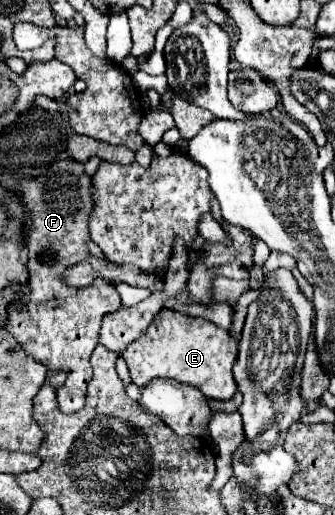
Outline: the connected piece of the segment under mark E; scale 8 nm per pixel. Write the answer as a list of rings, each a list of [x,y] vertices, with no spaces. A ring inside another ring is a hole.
[[[161,309],[151,325],[121,353],[135,385],[147,385],[153,377],[169,377],[199,387],[205,397],[229,399],[237,391],[231,367],[237,359],[237,341],[215,323],[181,311]]]

